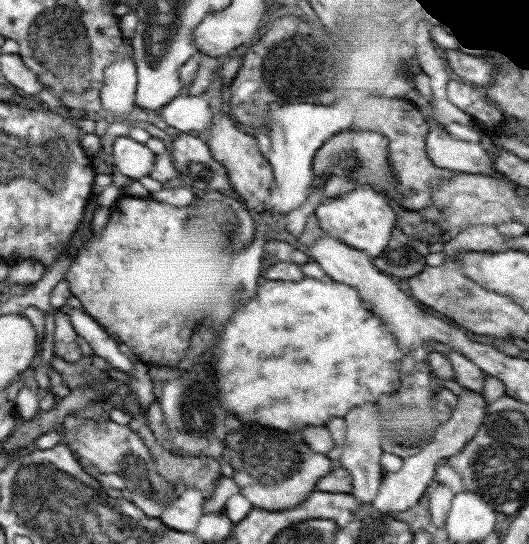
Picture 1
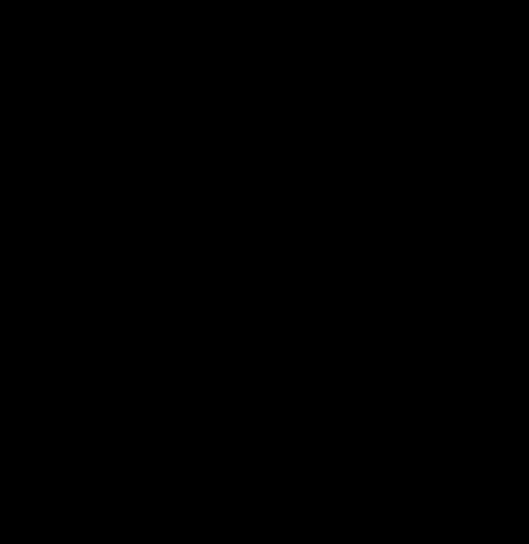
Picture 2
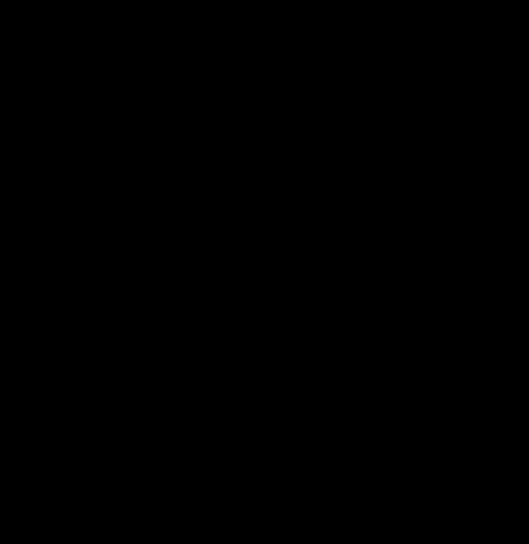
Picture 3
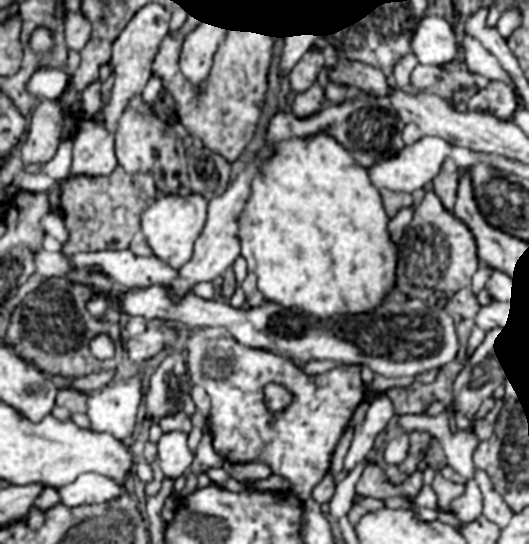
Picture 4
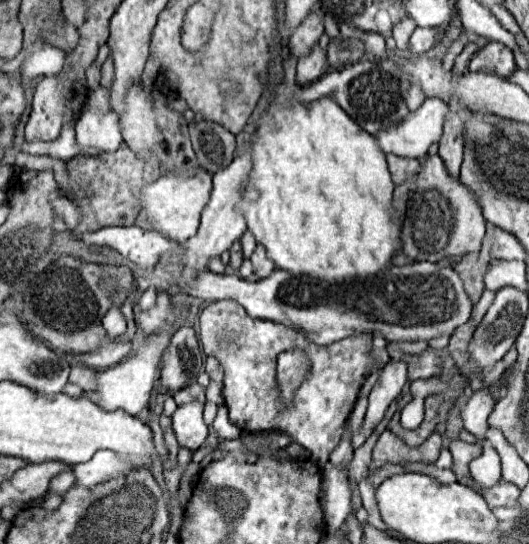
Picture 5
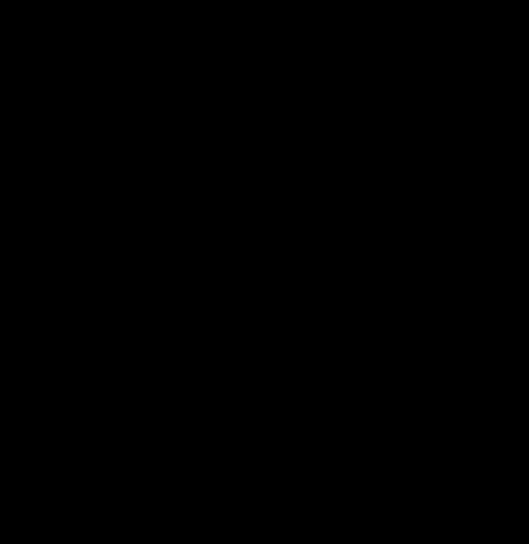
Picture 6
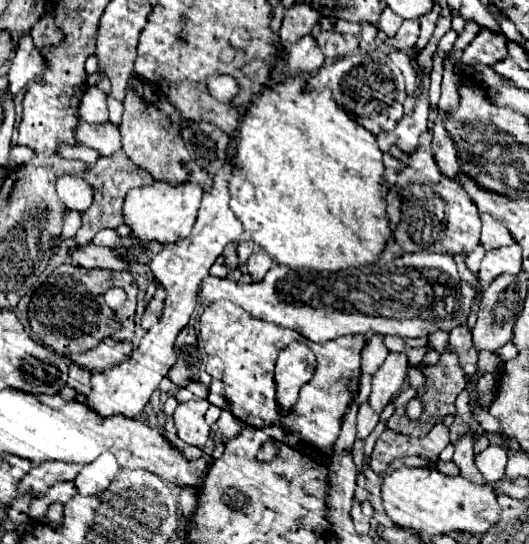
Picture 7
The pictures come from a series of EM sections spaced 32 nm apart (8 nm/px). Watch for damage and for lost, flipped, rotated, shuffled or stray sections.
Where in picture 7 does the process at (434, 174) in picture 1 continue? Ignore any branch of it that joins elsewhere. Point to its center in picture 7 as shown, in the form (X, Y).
(112, 177)

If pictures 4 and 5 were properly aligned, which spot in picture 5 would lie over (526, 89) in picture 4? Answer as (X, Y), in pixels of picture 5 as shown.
(527, 48)

